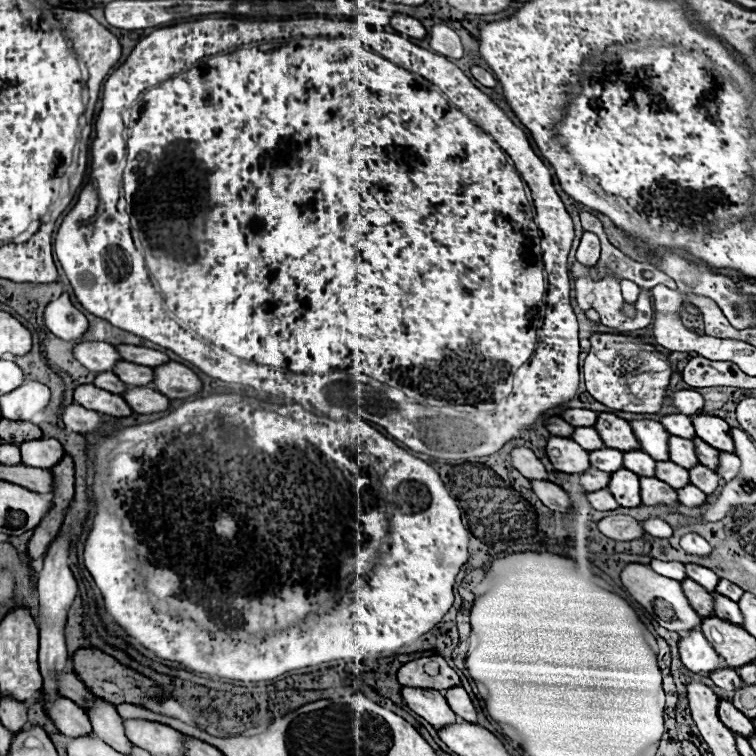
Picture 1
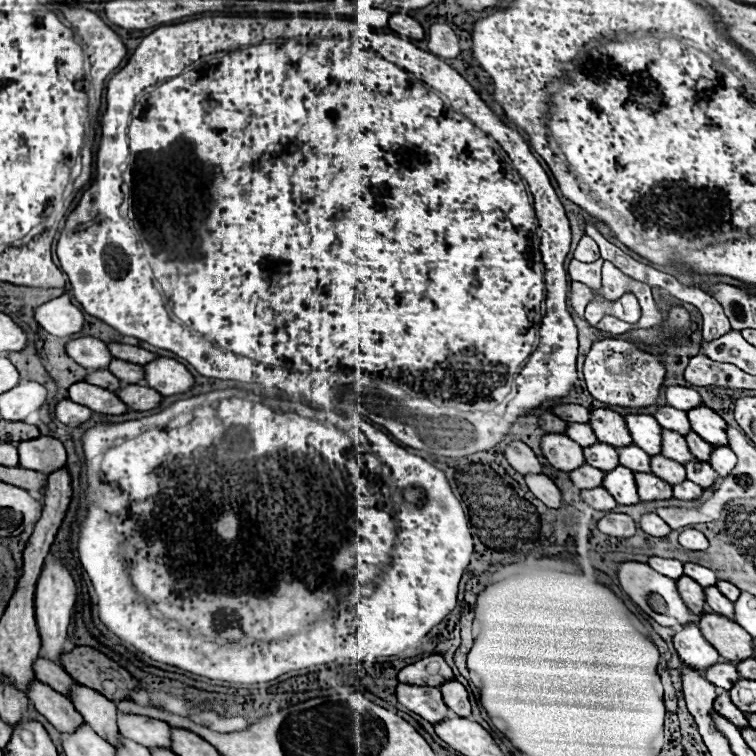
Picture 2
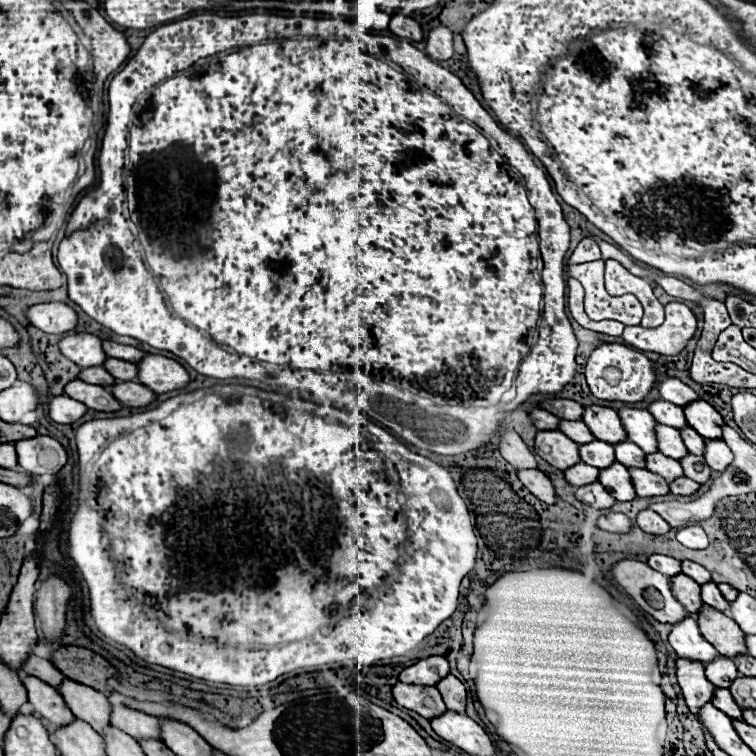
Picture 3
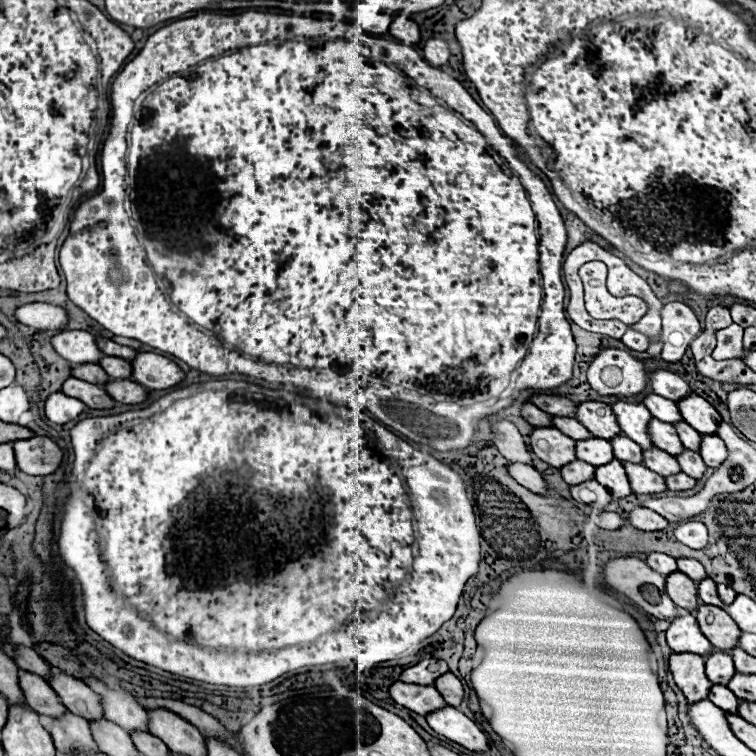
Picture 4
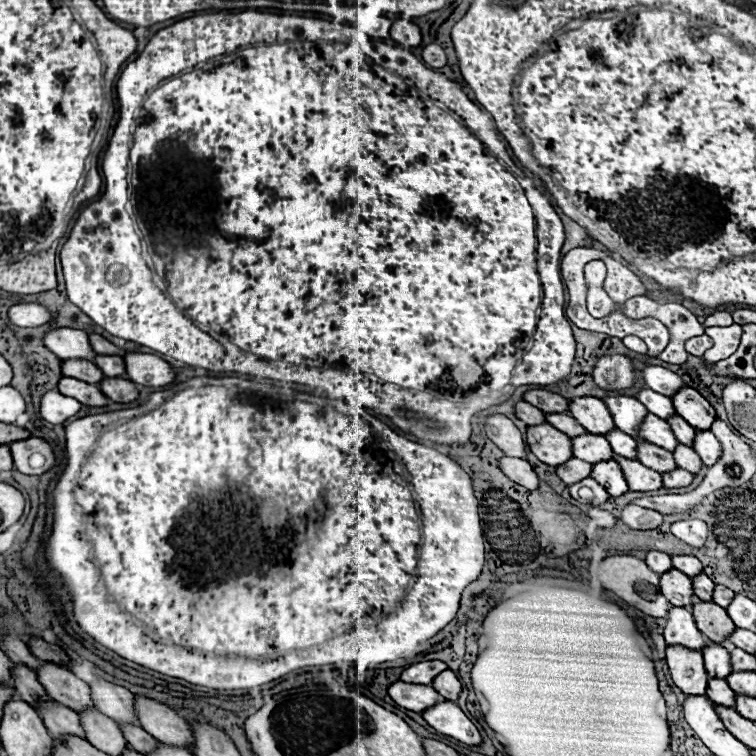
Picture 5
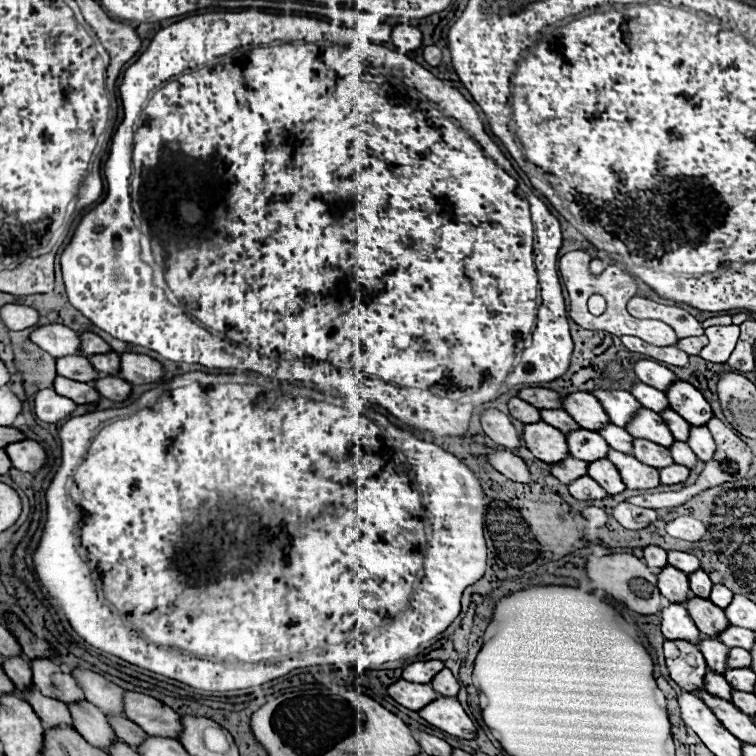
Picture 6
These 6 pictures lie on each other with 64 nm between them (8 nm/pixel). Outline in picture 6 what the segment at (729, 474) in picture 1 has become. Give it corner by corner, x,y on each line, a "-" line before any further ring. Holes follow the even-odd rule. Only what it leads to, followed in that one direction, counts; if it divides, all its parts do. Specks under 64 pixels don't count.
692,426
690,436
688,436
688,446
694,450
694,454
704,460
710,462
714,458
716,452
716,442
712,438
712,434
708,432
706,426

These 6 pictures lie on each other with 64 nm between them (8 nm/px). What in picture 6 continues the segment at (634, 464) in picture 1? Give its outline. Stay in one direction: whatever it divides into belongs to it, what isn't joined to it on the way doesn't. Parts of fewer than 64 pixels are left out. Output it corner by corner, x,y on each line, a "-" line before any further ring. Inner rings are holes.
608,424
608,426
604,426
598,432
610,444
612,450
618,450
618,452
624,452
624,454
632,454
632,442
634,442
634,438
624,428

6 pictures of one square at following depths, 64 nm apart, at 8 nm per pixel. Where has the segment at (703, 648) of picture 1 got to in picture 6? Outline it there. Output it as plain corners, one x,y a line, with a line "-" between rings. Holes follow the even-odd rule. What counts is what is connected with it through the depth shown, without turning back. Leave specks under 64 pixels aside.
668,604
662,608
662,634
666,640
686,640
692,644
700,642
700,632
682,604

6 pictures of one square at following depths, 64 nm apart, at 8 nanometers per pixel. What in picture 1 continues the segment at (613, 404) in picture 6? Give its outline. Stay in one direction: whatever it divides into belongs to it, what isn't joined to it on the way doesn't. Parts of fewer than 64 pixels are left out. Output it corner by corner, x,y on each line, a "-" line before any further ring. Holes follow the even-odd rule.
632,420
630,422
634,428
634,434
646,454
652,454
652,458
668,460
668,440
670,434
664,430
660,422
654,420

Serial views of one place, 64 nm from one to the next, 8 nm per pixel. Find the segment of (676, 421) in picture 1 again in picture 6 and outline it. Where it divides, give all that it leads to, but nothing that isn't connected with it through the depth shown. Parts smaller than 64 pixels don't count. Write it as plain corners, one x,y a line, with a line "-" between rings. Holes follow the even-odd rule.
638,382
638,384
632,386
632,396
644,408
648,408
652,412
662,412
662,410
668,410
670,408
670,402
668,402
668,398
666,398
664,392
656,390
656,388
648,386
648,384
642,384
642,382

